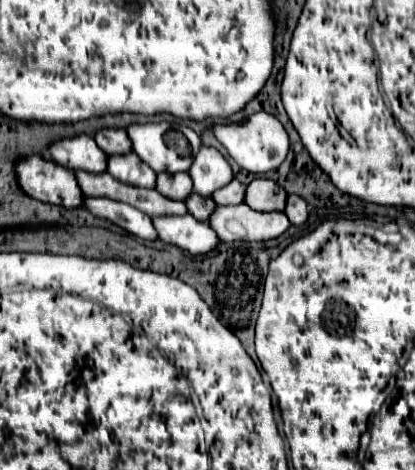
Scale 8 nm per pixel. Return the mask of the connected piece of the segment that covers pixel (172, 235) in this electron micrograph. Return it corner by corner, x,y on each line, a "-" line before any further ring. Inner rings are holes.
169,215
169,217
153,217
159,239
171,245
177,245
189,251
193,257
207,255
215,251
221,243
217,233
209,223
197,221
193,215

